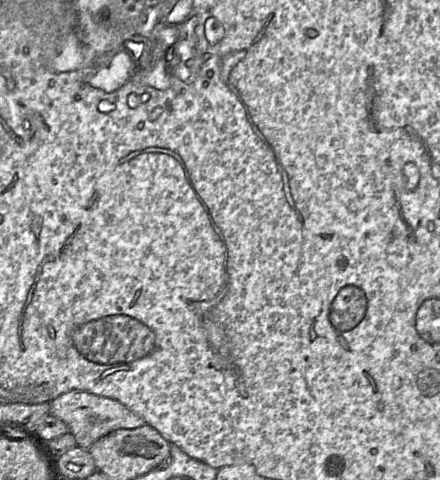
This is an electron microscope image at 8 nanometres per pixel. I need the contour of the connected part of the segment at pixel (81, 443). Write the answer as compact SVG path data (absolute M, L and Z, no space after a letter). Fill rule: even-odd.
M71 390L49 402L50 415L62 420L76 439L77 446L88 449L94 442L118 429L134 429L146 424L145 420L116 399Z

